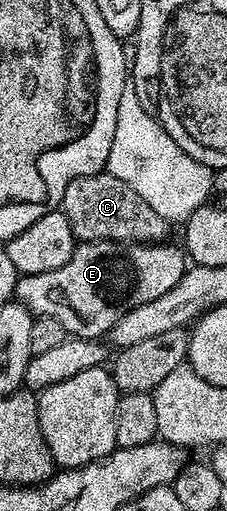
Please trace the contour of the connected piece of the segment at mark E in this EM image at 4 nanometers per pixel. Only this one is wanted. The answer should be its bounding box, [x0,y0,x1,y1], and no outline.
[17,242,188,338]

